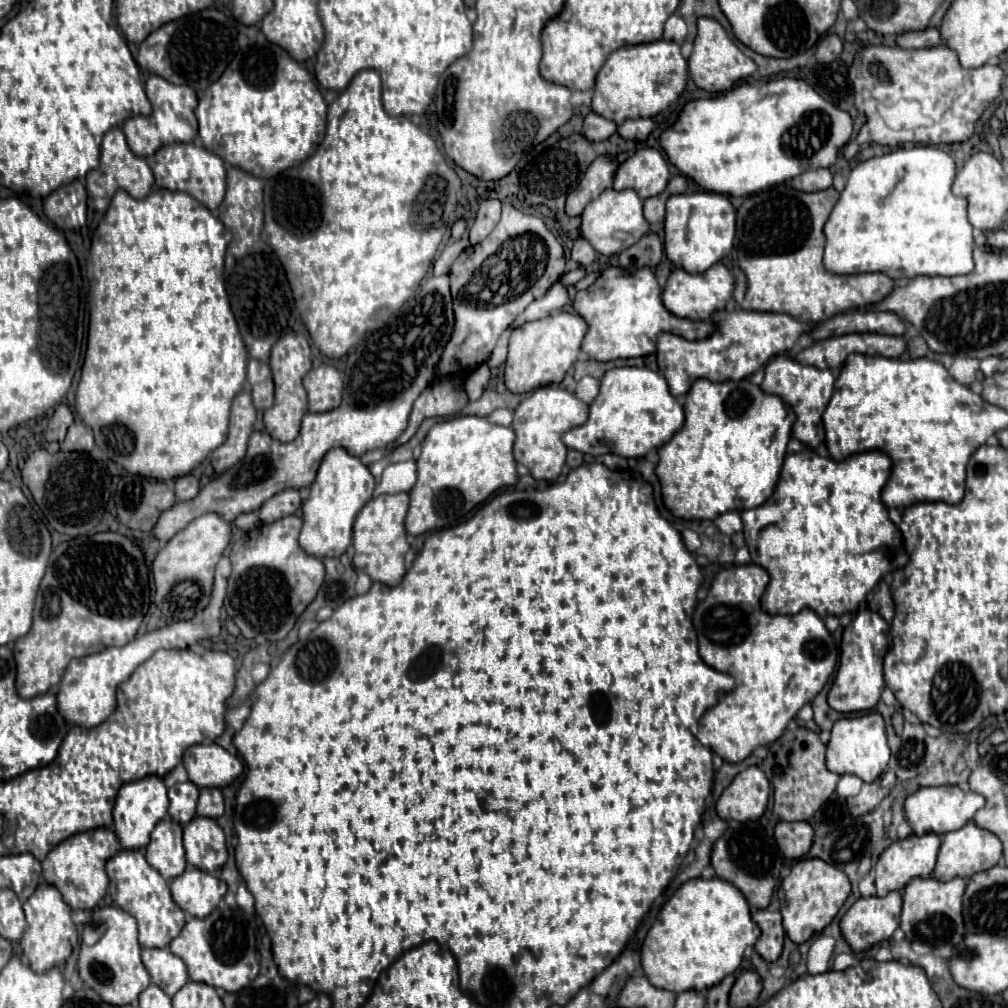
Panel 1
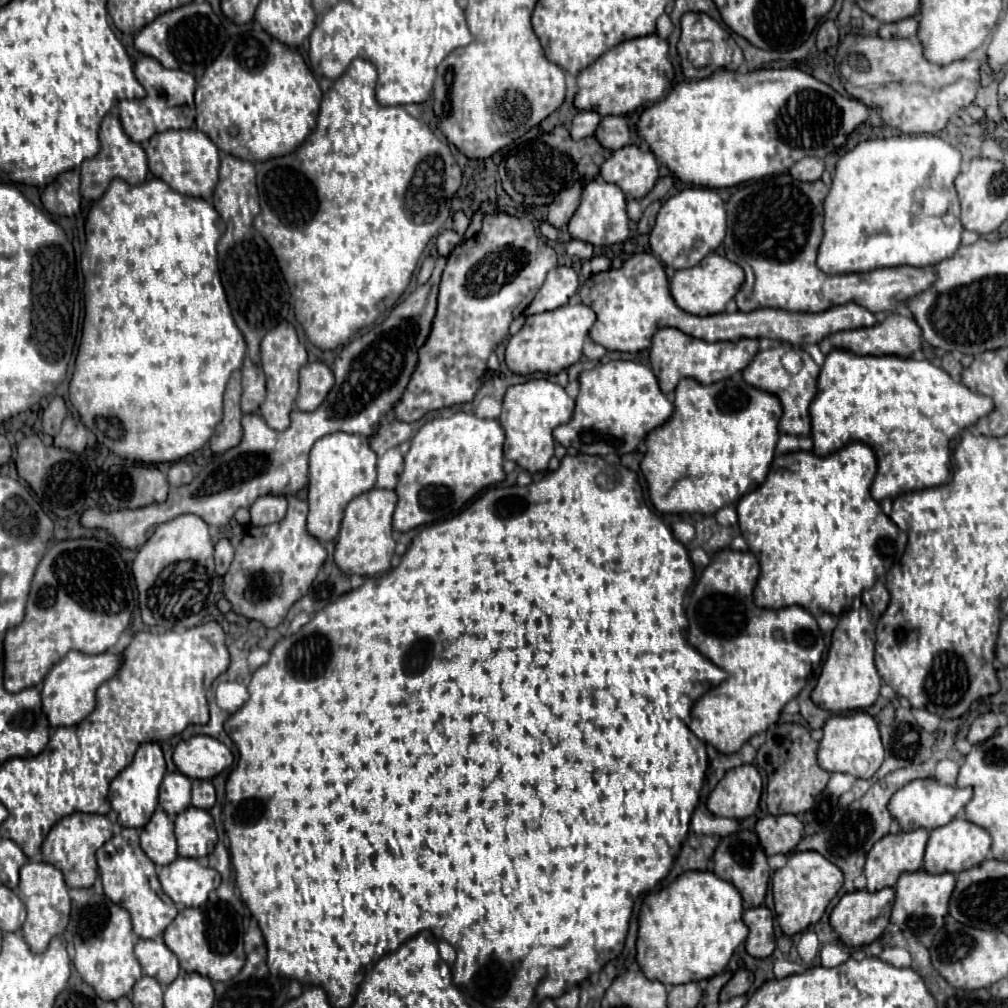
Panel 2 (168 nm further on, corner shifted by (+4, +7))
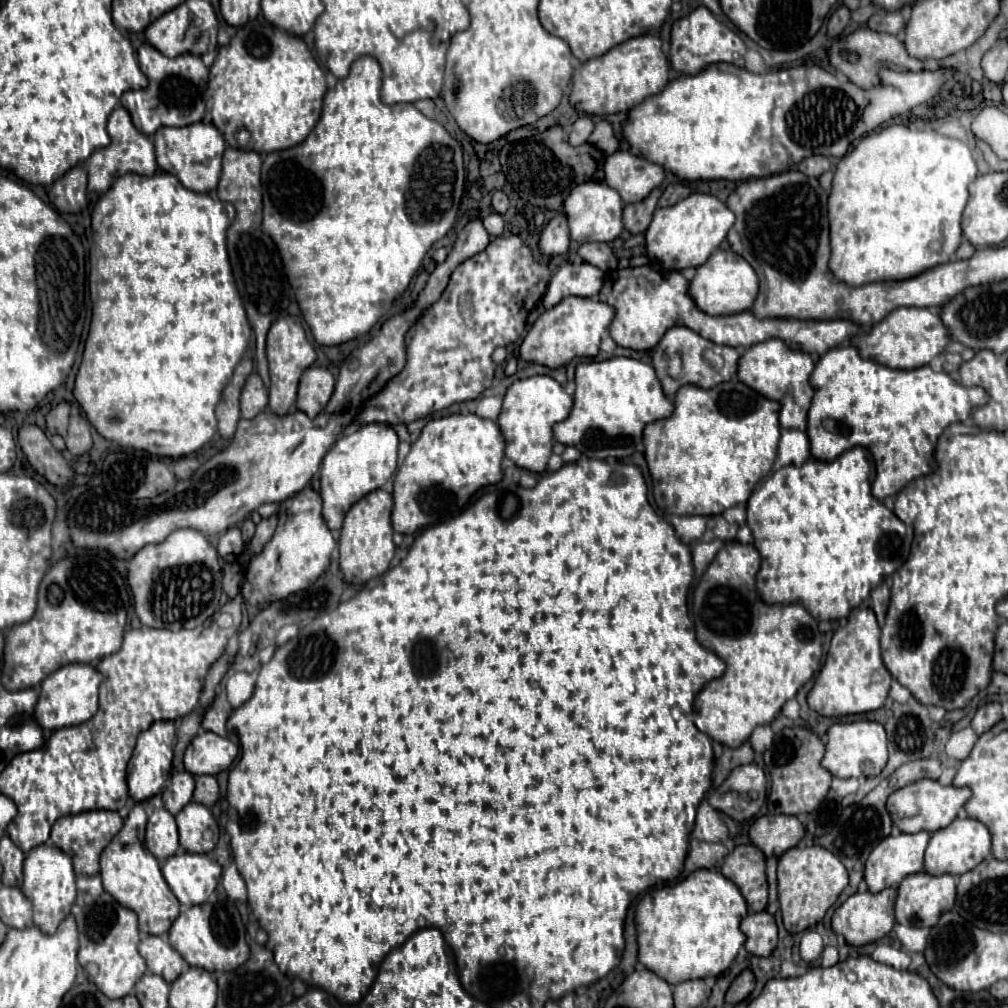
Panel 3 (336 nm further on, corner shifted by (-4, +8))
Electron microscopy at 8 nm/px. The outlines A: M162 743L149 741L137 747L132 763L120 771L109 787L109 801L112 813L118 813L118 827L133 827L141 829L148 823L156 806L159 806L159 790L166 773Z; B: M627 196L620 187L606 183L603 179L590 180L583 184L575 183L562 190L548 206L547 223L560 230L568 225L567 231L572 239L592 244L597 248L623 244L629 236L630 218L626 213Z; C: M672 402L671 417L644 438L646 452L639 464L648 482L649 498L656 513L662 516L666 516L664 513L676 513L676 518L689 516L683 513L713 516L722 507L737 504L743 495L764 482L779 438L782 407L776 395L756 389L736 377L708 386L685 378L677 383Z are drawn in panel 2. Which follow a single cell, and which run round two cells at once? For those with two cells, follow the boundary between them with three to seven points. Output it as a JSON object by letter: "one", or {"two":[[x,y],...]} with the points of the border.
{"A":"one","B":{"two":[[583,184],[579,203],[567,224]]},"C":"one"}

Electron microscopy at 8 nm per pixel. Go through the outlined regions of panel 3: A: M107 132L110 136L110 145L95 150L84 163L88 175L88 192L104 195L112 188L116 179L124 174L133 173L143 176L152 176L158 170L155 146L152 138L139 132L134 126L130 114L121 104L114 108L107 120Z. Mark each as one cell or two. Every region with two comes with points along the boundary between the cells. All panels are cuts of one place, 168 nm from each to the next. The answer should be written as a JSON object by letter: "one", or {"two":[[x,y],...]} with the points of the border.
{"A":"one"}

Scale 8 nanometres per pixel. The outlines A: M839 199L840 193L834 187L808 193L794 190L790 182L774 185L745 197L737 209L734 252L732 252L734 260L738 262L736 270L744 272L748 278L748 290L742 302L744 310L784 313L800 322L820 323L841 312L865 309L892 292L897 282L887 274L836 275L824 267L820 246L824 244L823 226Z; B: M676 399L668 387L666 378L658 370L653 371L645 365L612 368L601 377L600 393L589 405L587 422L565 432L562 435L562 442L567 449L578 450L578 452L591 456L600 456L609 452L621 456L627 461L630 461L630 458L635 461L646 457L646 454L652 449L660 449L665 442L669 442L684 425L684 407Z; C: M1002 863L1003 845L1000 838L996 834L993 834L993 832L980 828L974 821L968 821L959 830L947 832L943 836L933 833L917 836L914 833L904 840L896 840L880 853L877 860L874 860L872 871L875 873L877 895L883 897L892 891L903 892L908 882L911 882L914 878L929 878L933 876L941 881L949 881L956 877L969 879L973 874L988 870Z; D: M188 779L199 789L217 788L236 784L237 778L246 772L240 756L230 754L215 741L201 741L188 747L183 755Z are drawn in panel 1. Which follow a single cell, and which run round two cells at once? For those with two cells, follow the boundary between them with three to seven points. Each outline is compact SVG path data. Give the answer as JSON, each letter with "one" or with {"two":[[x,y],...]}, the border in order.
{"A":"one","B":"one","C":{"two":[[942,836],[937,856],[932,875]]},"D":"one"}

